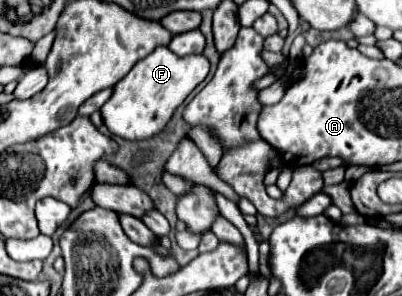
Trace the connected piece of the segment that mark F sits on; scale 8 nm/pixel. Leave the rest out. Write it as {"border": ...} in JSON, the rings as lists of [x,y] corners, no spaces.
{"border":[[[159,46],[147,58],[131,68],[131,72],[113,86],[113,96],[101,108],[107,130],[123,140],[147,140],[159,134],[175,108],[183,104],[189,92],[209,74],[209,60],[201,54],[177,56],[169,48]]]}

